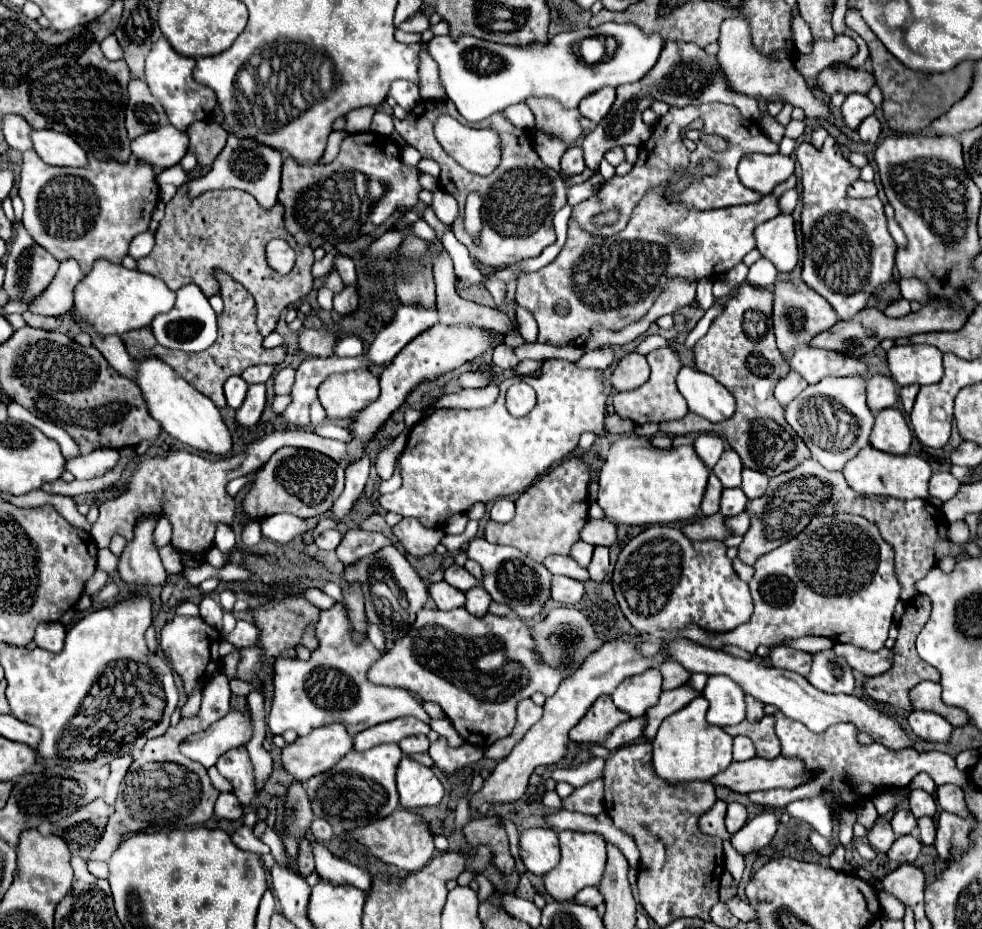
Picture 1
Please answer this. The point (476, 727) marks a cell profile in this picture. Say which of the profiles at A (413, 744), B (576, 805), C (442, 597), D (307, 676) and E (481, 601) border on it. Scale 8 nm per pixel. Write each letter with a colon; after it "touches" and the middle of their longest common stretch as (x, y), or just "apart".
A: apart
B: apart
C: touches (450, 609)
D: touches (389, 685)
E: touches (474, 615)

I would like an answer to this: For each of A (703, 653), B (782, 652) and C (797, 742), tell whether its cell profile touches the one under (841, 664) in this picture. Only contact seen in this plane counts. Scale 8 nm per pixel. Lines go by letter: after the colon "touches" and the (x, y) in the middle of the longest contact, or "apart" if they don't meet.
A: touches (825, 691)
B: touches (809, 665)
C: apart

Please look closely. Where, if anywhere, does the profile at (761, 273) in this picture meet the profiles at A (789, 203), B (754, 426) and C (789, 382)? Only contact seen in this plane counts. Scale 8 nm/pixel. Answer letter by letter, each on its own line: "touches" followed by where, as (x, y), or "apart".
A: apart
B: touches (757, 286)
C: apart

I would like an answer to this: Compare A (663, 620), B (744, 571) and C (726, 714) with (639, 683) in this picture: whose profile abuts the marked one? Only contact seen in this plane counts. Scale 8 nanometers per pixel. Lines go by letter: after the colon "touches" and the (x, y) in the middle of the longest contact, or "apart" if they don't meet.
A: apart
B: apart
C: apart

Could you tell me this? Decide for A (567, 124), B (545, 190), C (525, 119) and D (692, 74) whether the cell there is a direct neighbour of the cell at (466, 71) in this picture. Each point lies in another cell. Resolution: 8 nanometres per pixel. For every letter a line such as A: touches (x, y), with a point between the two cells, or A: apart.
A: touches (552, 97)
B: touches (457, 109)
C: touches (514, 104)
D: touches (646, 72)

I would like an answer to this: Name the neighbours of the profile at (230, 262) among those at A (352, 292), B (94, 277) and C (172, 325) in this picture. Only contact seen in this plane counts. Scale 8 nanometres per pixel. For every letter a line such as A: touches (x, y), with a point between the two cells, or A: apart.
A: apart
B: touches (157, 277)
C: touches (196, 285)

